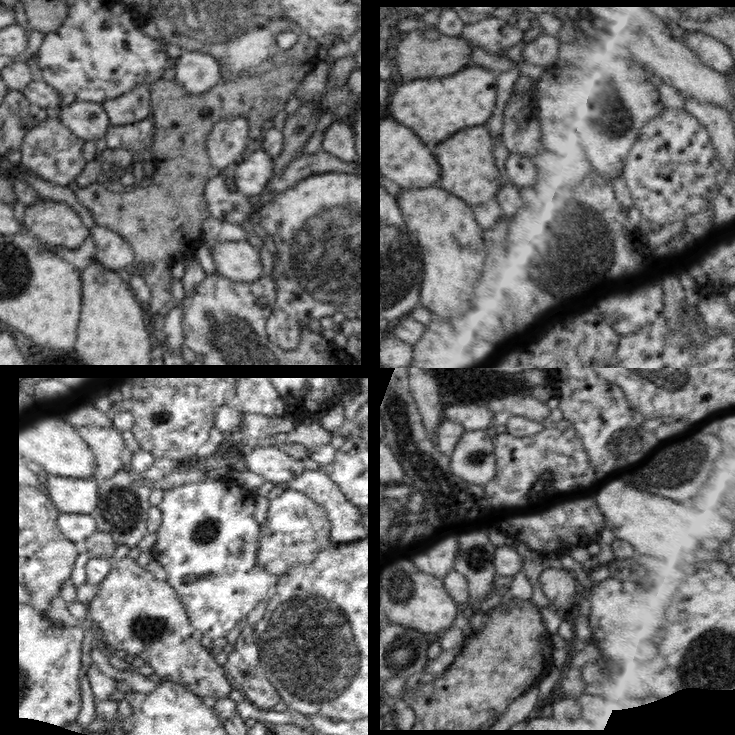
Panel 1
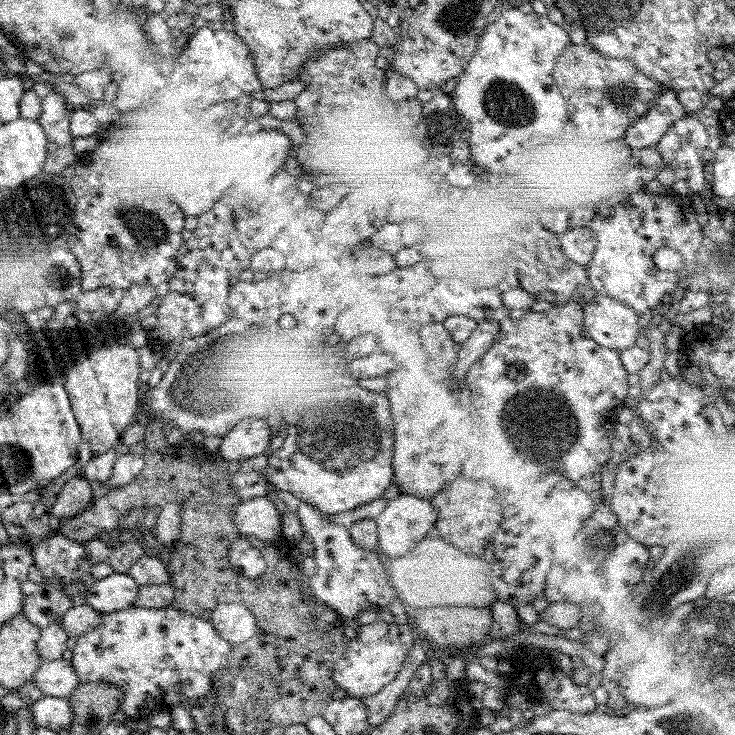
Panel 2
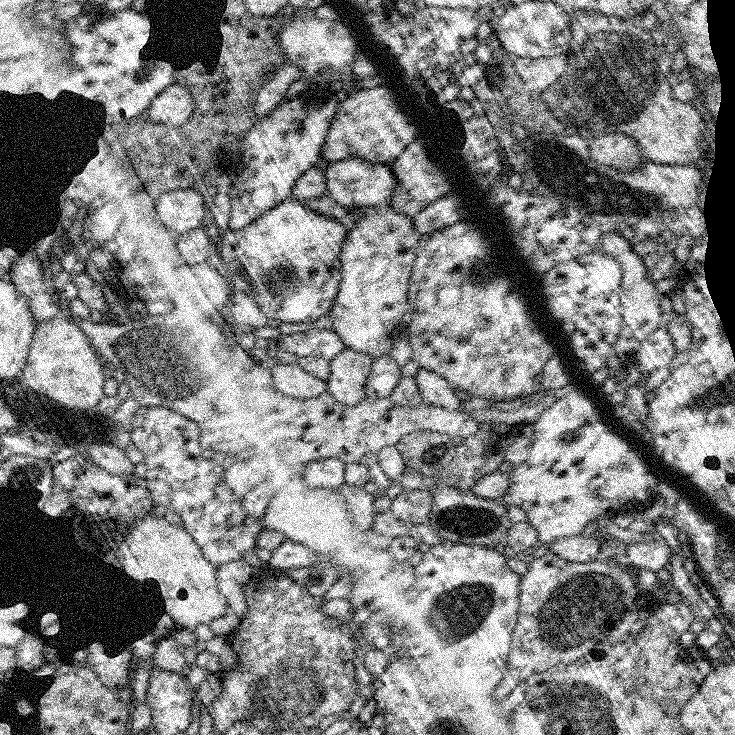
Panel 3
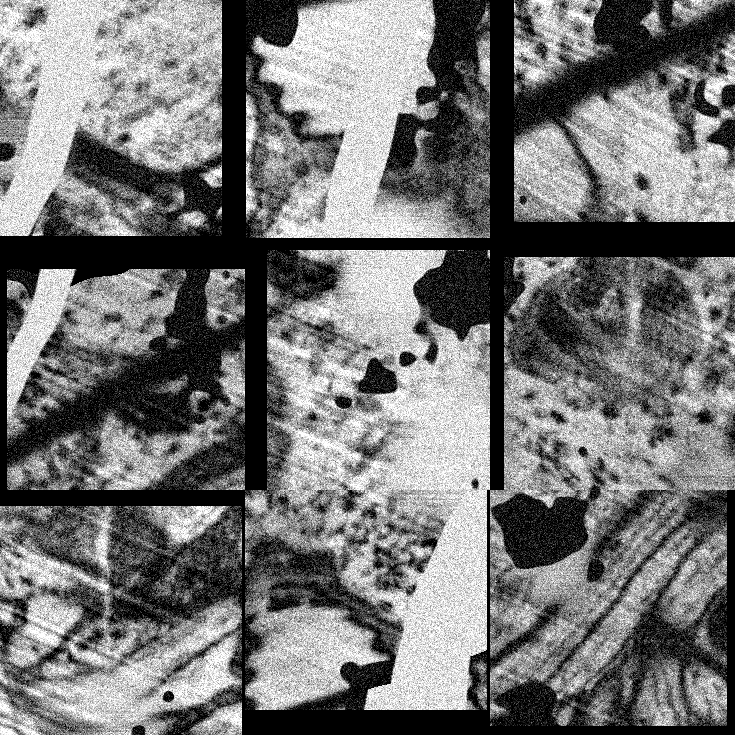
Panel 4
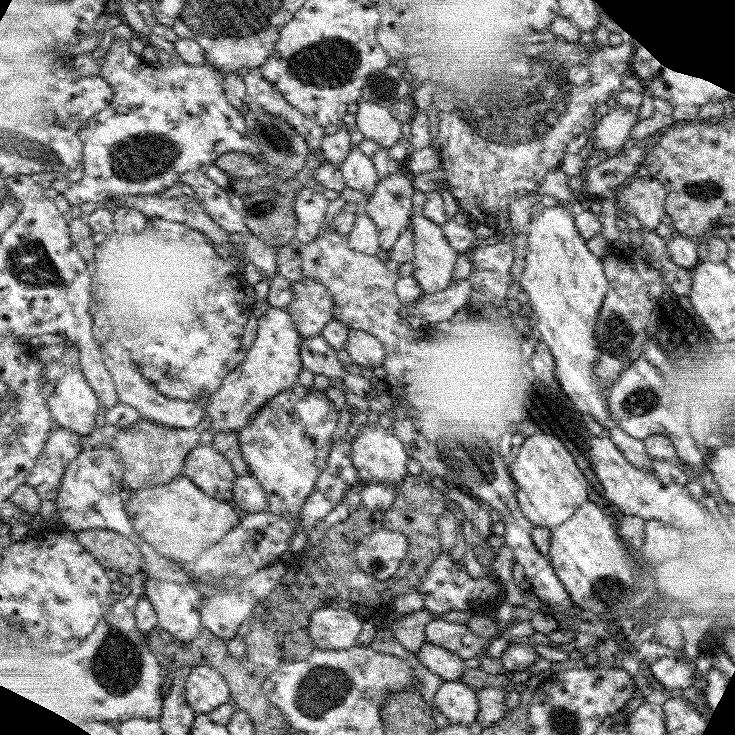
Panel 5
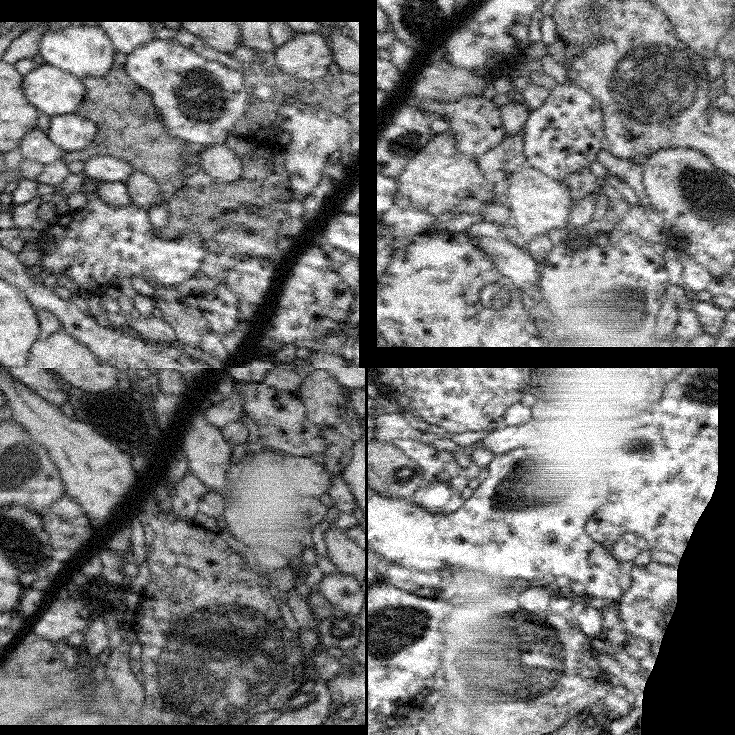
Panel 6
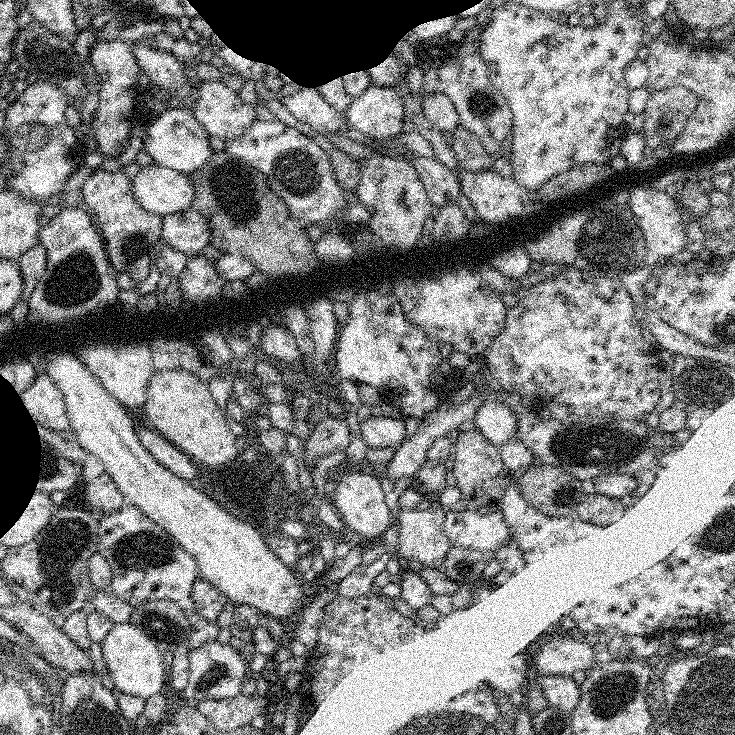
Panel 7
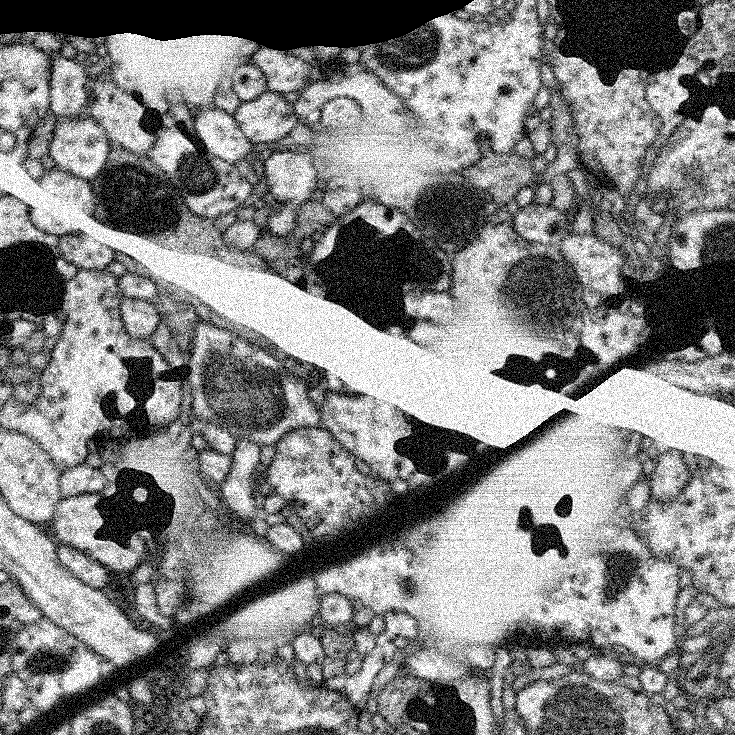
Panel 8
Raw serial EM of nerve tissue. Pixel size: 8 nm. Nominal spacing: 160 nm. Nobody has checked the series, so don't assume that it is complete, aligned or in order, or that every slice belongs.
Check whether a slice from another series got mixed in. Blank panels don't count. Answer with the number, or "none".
4

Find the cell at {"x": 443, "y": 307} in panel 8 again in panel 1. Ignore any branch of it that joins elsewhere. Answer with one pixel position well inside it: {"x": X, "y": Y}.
{"x": 402, "y": 157}

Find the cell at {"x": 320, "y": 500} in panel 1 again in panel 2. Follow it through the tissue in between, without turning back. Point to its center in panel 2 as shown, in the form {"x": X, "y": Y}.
{"x": 647, "y": 131}

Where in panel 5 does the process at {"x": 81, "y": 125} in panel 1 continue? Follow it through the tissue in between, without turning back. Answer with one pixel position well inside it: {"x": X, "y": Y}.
{"x": 447, "y": 666}

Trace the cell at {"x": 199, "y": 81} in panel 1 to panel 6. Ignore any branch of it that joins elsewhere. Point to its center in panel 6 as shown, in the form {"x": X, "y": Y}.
{"x": 220, "y": 162}

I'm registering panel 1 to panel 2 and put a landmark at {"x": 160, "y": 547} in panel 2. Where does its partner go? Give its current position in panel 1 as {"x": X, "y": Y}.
{"x": 152, "y": 163}

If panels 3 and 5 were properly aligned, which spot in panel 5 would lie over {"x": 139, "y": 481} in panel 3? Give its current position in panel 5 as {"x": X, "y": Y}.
{"x": 543, "y": 353}

